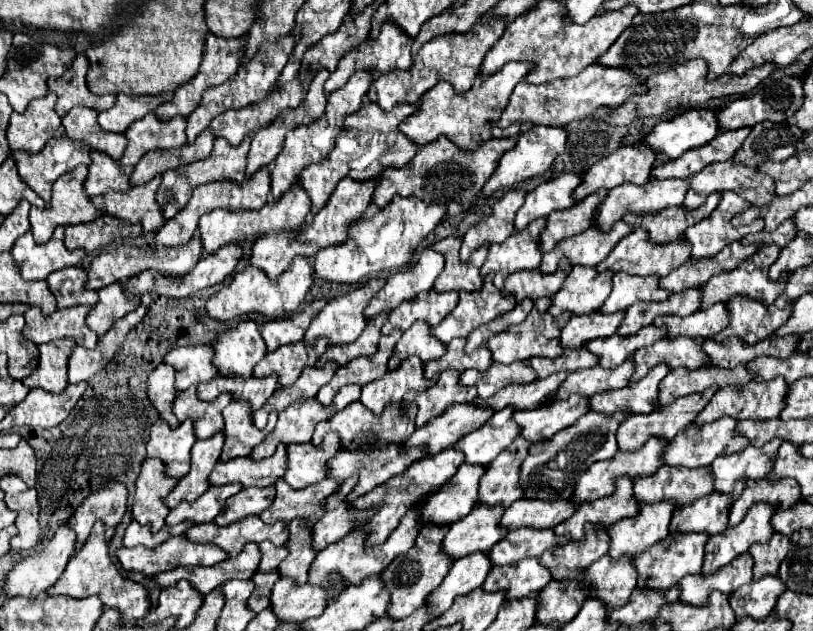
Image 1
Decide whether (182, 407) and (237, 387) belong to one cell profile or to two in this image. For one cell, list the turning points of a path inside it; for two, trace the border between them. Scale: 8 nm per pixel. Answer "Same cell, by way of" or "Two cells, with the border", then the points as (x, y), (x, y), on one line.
Two cells, with the border (196, 387), (196, 393), (199, 397), (199, 400), (210, 402), (215, 400), (215, 398), (217, 398), (219, 394), (229, 393), (232, 396), (232, 401)

